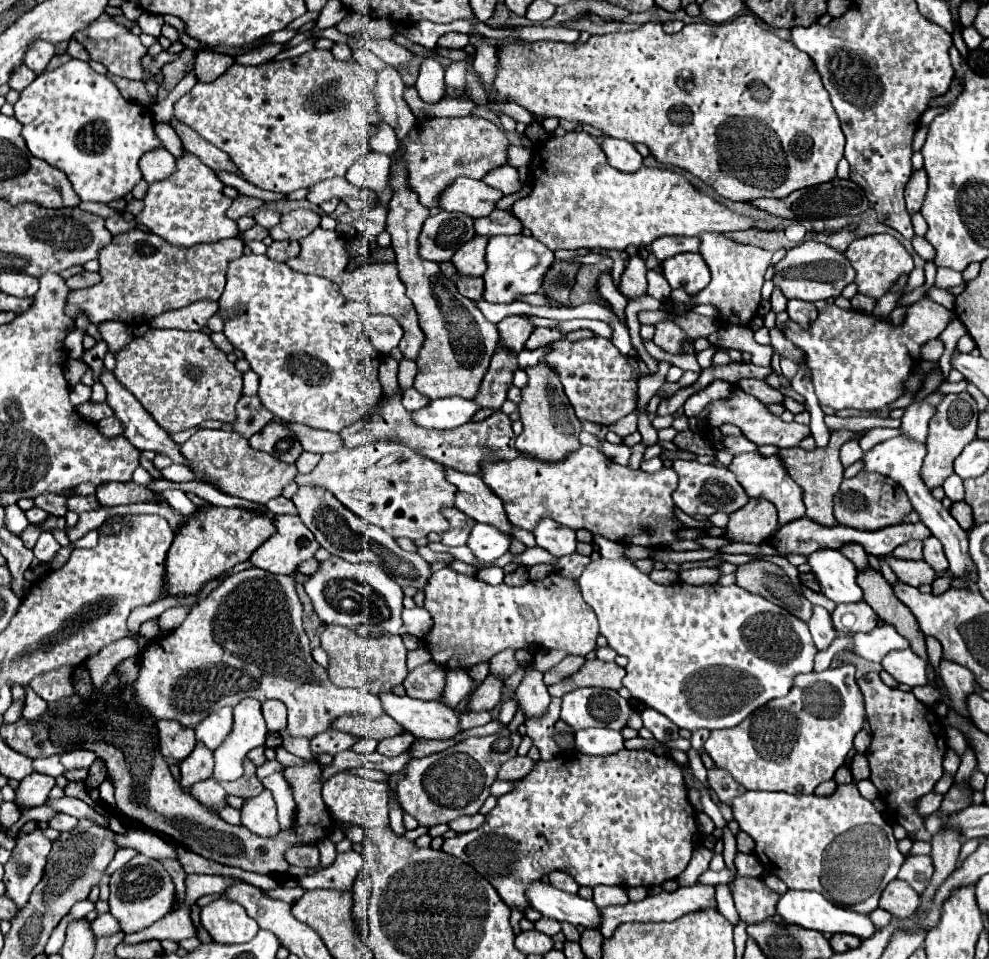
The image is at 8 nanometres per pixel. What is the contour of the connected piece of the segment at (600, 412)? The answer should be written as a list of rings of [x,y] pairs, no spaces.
[[[594,336],[590,340],[578,342],[568,342],[566,338],[560,338],[554,342],[552,352],[544,356],[544,360],[560,374],[564,392],[580,420],[610,426],[636,410],[636,374],[628,366],[626,356],[622,356],[608,338]]]

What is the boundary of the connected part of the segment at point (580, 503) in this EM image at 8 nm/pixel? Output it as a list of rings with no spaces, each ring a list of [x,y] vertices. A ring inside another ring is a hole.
[[[580,446],[578,450],[570,452],[562,462],[542,462],[530,454],[518,452],[518,458],[510,462],[482,462],[480,474],[482,480],[492,488],[492,492],[504,502],[508,520],[514,526],[526,530],[532,530],[540,518],[552,518],[572,530],[586,528],[620,544],[642,544],[648,548],[660,548],[666,542],[674,542],[674,532],[682,528],[682,522],[674,516],[672,492],[678,486],[678,476],[672,468],[662,468],[654,474],[632,470],[612,462],[604,452],[594,446]]]

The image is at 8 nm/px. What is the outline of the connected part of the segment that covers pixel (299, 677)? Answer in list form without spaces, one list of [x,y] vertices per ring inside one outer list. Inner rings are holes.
[[[248,568],[236,574],[228,574],[218,588],[214,588],[204,600],[190,608],[186,620],[172,632],[160,634],[146,644],[138,654],[140,674],[134,682],[134,698],[142,710],[152,718],[176,720],[186,728],[194,728],[210,710],[222,706],[236,706],[244,698],[280,700],[288,708],[286,732],[290,738],[314,738],[330,728],[332,720],[344,714],[362,714],[364,718],[378,718],[384,714],[376,694],[338,688],[328,680],[326,668],[312,660],[308,636],[302,630],[302,602],[296,594],[294,576],[276,576],[260,568]],[[248,658],[270,658],[270,672],[252,664]]]

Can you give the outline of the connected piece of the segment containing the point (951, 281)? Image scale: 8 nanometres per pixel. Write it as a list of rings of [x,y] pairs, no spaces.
[[[938,268],[938,274],[936,274],[936,284],[938,288],[952,288],[952,286],[960,286],[964,280],[962,280],[962,274],[956,272],[956,270],[950,270],[950,268]]]

